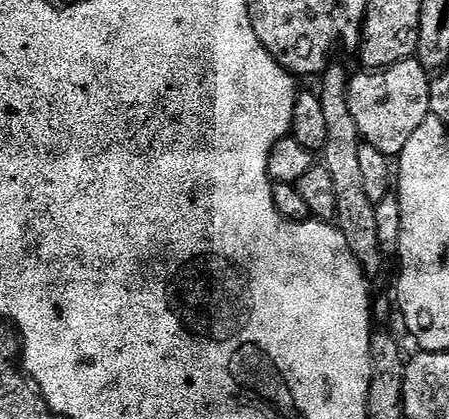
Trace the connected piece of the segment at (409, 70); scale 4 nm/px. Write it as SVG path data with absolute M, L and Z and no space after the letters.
M414 57L399 61L379 71L365 69L360 73L362 75L354 74L349 80L351 117L355 117L355 125L364 142L375 145L379 153L390 157L400 157L403 153L403 145L407 145L411 133L415 133L415 129L419 129L419 125L423 125L423 121L431 113L429 109L430 72L426 71L420 61Z

